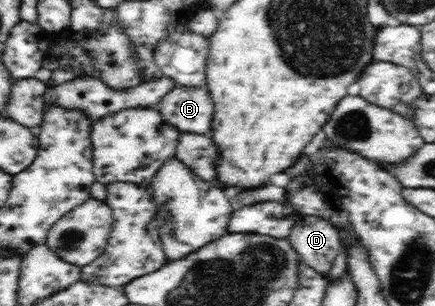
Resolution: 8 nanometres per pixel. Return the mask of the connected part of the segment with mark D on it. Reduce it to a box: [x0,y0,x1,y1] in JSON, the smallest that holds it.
[287,214,343,276]

